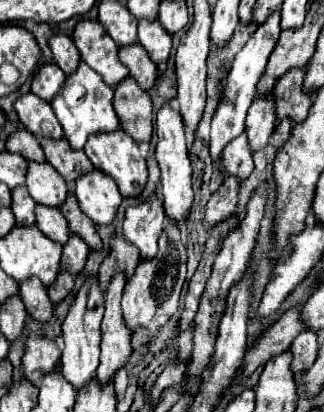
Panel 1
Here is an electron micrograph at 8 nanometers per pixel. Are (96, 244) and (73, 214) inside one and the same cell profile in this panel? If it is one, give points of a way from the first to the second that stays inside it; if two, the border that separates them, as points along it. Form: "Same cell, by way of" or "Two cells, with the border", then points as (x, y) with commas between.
Same cell, by way of (81, 231)

